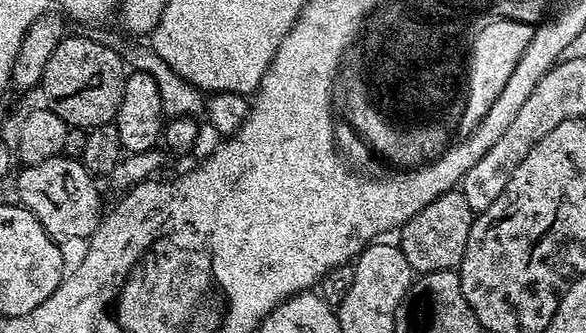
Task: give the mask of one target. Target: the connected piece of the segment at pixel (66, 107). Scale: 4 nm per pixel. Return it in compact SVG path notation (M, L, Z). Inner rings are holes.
M63 35L62 41L52 50L52 58L48 58L48 66L44 66L44 74L40 81L40 93L45 107L64 118L70 128L94 129L113 124L120 110L120 98L124 98L124 82L128 75L128 67L114 46L101 44L90 36Z

